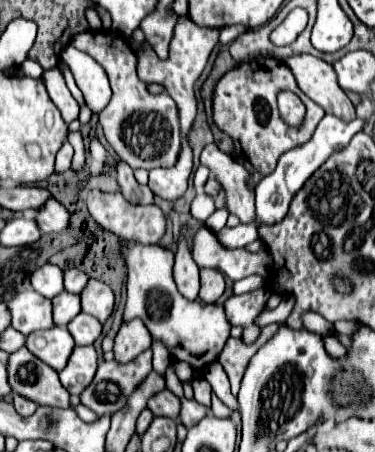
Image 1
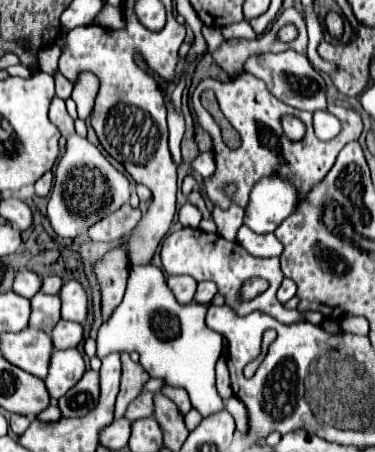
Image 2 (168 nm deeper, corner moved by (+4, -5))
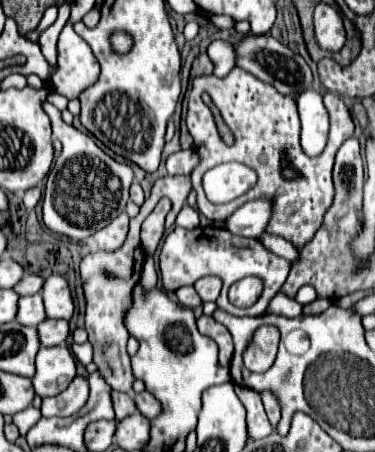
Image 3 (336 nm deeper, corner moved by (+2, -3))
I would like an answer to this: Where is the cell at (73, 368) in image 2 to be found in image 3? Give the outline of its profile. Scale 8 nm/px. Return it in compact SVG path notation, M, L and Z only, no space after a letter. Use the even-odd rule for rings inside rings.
M66 344L42 348L36 356L34 390L40 398L56 396L76 378L76 360Z

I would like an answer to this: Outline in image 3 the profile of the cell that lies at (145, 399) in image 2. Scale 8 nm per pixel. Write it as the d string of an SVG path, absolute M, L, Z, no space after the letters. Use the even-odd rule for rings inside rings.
M112 392L112 400L114 400L114 412L116 412L116 420L124 420L126 416L132 416L138 412L136 402L130 394L122 394L122 392Z

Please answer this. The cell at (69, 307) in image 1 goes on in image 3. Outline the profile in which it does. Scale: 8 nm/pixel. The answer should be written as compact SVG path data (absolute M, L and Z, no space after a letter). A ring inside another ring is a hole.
M42 294L22 296L18 300L18 322L22 322L24 326L38 326L44 320L46 320L46 310Z

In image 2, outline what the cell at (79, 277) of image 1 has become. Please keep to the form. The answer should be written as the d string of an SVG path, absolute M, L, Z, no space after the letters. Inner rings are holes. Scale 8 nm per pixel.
M48 276L48 278L42 278L42 292L46 292L46 294L58 294L58 290L62 288L62 278L58 278L58 276Z

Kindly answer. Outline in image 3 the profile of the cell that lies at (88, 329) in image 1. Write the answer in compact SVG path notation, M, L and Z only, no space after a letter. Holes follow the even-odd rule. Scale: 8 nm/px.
M46 318L38 326L38 334L40 334L42 346L58 346L58 344L64 344L66 338L70 336L68 320L50 320L50 318Z

